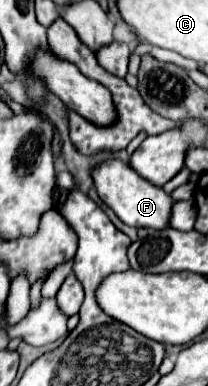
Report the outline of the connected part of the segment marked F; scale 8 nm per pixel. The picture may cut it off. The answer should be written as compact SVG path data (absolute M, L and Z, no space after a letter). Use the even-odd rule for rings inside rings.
M120 160L102 162L92 172L92 178L94 178L94 186L98 190L100 200L108 208L112 208L112 212L124 224L134 228L152 228L152 230L164 230L170 226L172 204L174 204L170 194L166 194L158 186L152 186L150 182L144 182L144 178L140 178L126 162L120 162Z

